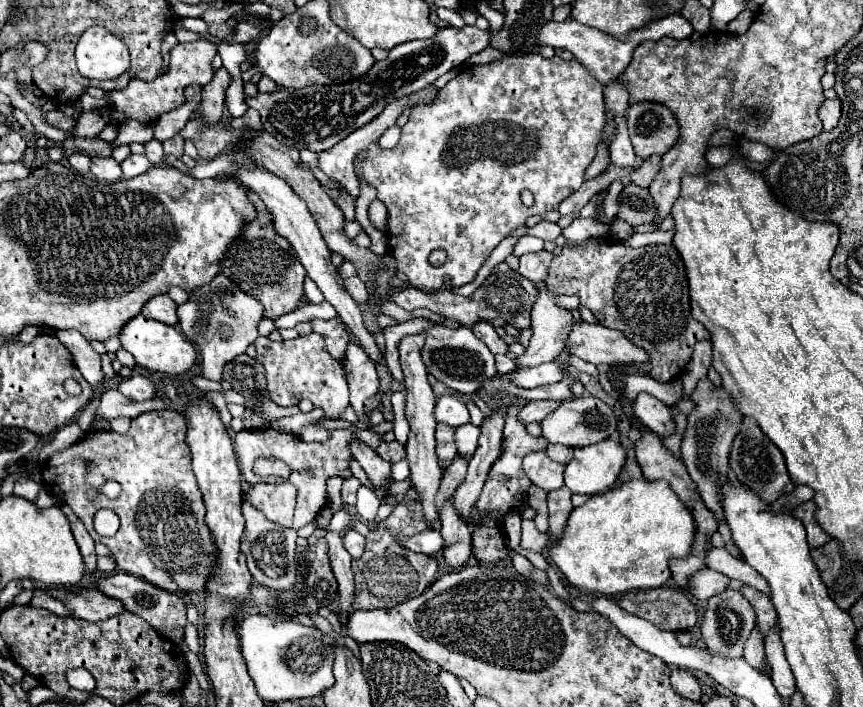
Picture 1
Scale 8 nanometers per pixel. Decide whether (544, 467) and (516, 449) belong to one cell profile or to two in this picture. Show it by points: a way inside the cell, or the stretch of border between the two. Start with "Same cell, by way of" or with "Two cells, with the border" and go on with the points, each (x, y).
Two cells, with the border (533, 485), (532, 479), (528, 478), (528, 475), (524, 472), (523, 461), (524, 458), (528, 456), (528, 454), (531, 454), (532, 452), (544, 451)

